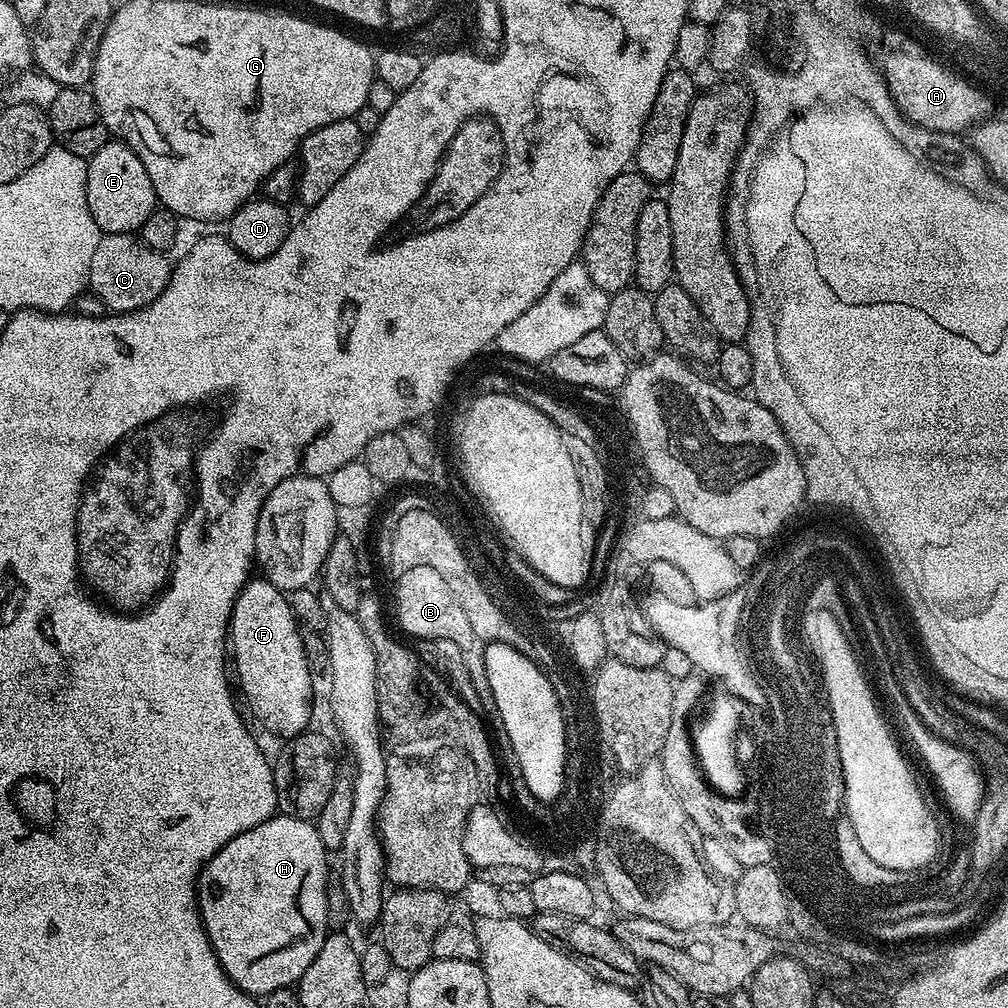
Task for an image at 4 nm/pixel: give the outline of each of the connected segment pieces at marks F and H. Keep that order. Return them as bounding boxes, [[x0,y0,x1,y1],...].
[[230,578,313,738],[196,814,330,998]]

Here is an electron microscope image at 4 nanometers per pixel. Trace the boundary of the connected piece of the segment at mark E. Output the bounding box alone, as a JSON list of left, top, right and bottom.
[86,138,158,236]

